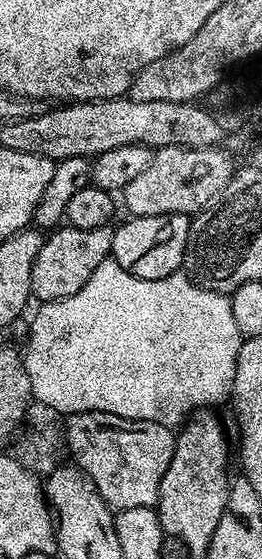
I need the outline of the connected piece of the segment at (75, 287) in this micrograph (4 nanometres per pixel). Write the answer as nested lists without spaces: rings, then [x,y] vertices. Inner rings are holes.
[[[63,224],[50,231],[41,244],[41,252],[37,252],[37,260],[33,260],[31,269],[31,292],[40,303],[56,302],[65,296],[73,296],[73,292],[81,292],[85,280],[97,272],[97,264],[111,258],[113,229],[110,225],[92,230],[78,230]]]

